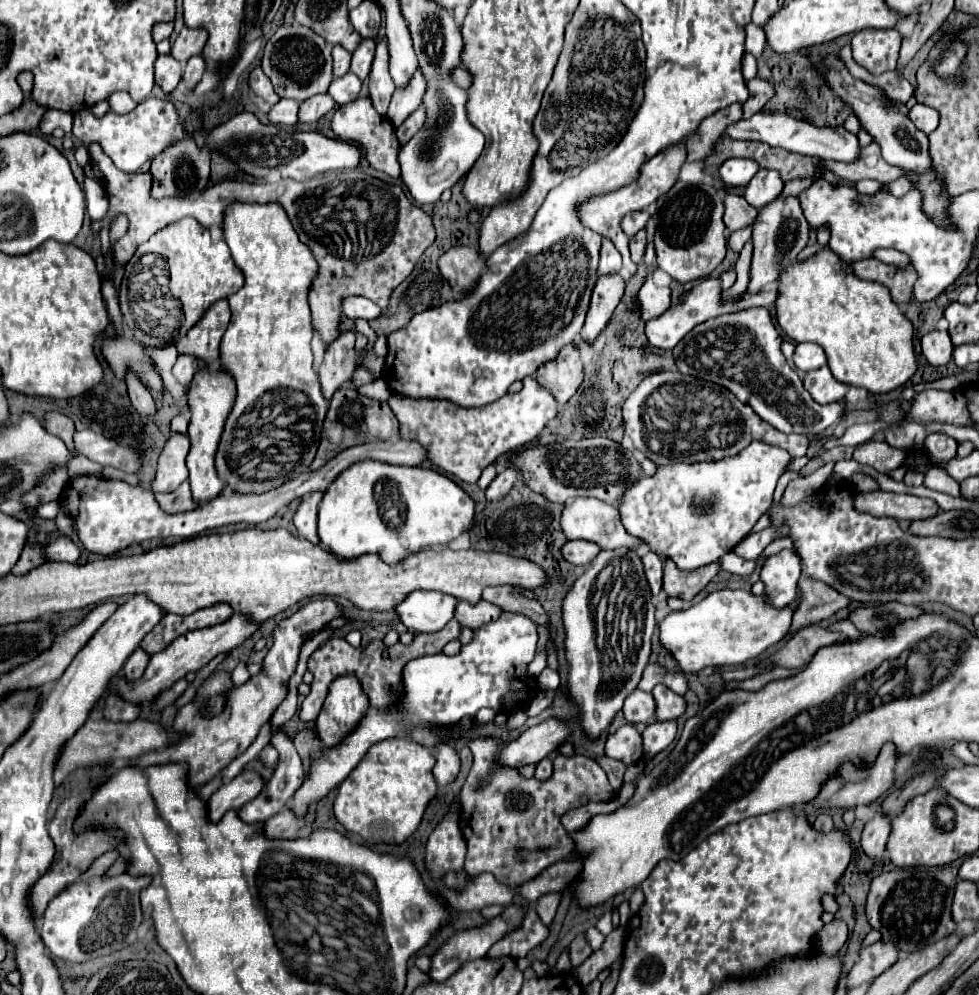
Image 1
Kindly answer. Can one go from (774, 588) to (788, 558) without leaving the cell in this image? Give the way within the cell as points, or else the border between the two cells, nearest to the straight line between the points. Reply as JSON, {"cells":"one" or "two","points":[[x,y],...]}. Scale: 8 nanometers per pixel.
{"cells":"one","points":[[777,582]]}

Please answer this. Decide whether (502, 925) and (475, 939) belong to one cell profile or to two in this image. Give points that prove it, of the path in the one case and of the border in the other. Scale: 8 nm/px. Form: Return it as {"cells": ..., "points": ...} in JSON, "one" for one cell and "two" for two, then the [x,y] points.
{"cells":"one","points":[[488,930]]}

